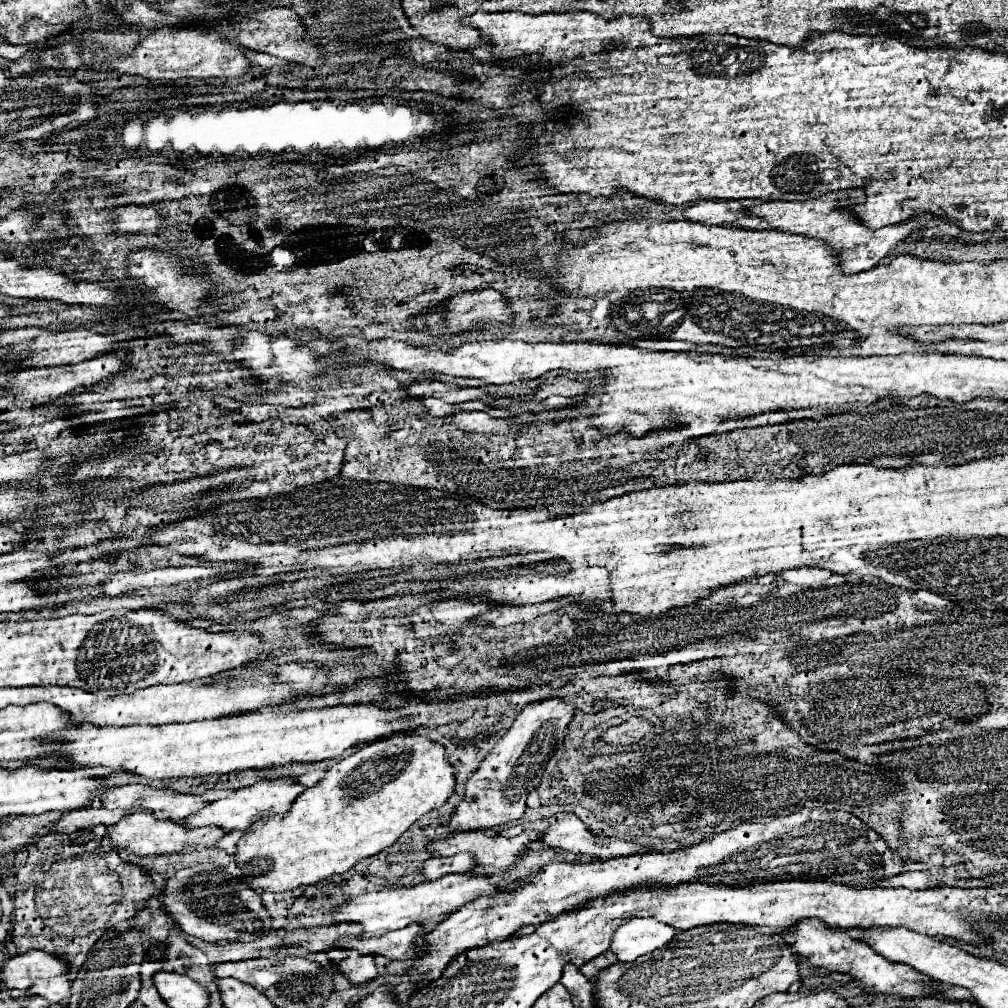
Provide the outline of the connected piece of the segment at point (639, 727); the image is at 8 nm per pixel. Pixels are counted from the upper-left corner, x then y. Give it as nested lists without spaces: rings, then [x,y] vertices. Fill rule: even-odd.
[[[630,718],[628,722],[608,728],[604,732],[604,742],[606,744],[616,744],[616,746],[624,746],[624,744],[632,744],[638,742],[642,736],[650,734],[654,728],[654,724],[650,724],[644,718]]]

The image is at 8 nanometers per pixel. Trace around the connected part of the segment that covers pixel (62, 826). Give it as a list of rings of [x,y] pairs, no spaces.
[[[80,808],[80,810],[72,810],[62,814],[62,818],[58,822],[52,824],[50,832],[58,832],[58,834],[72,834],[84,828],[92,828],[98,824],[104,826],[112,826],[114,822],[118,822],[126,812],[124,810],[106,810],[106,808]]]

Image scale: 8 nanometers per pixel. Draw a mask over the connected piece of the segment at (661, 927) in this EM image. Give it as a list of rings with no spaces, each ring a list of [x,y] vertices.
[[[632,918],[620,926],[612,938],[610,950],[618,962],[634,962],[638,956],[648,954],[674,938],[676,930],[654,918]]]

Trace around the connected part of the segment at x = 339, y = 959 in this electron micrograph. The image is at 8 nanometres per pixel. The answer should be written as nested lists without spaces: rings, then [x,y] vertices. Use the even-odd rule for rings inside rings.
[[[332,948],[328,950],[328,960],[338,966],[350,984],[366,984],[378,976],[374,956],[360,956],[356,950]]]

